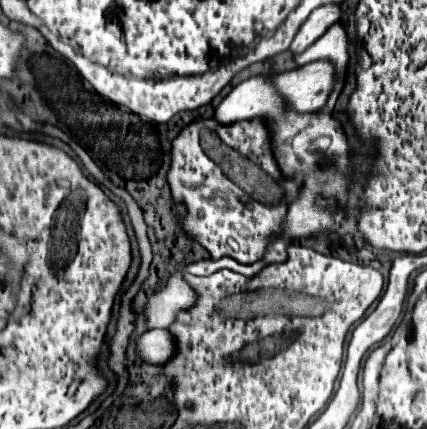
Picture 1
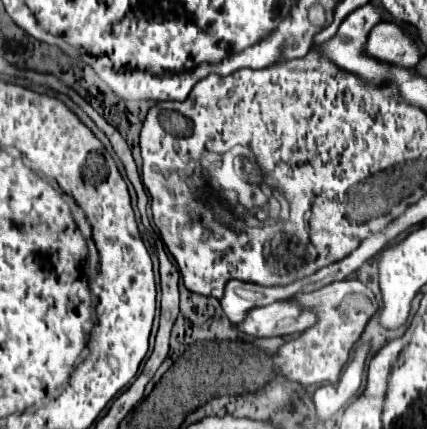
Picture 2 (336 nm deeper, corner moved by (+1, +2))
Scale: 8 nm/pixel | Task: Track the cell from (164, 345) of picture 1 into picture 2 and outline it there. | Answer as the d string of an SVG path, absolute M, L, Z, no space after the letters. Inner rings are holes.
M274 302L270 306L252 308L244 316L236 330L250 334L252 338L270 338L270 336L292 336L308 326L312 326L316 316L312 312L300 310L288 302Z

